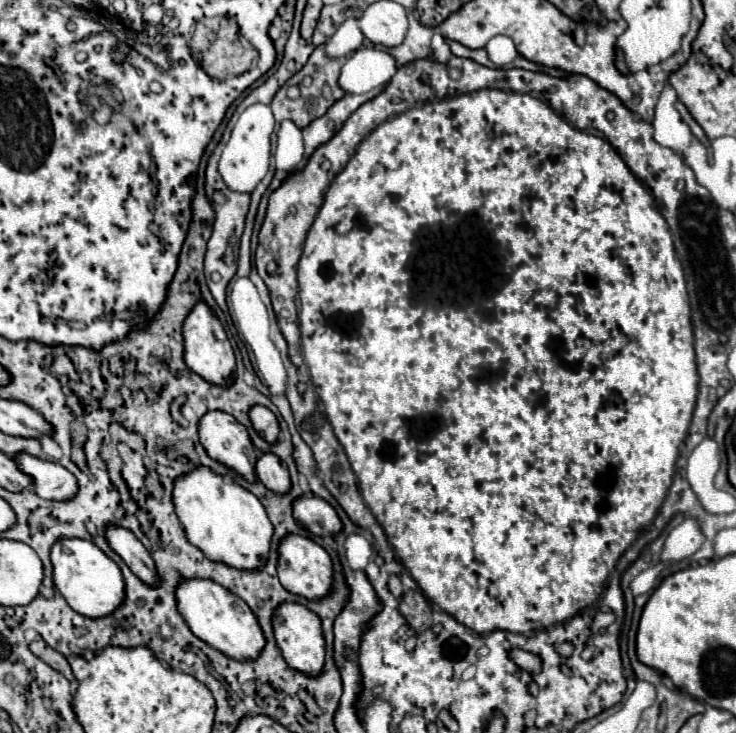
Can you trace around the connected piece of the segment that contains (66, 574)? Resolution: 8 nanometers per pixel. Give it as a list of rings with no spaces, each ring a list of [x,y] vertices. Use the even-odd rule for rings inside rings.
[[[77,538],[57,540],[51,548],[51,564],[55,588],[61,592],[61,596],[75,612],[87,618],[111,614],[125,598],[125,582],[119,566],[89,540]]]

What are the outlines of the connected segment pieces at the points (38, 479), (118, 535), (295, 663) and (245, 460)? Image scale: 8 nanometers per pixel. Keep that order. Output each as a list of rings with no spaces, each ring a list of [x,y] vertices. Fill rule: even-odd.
[[[17,452],[11,456],[21,472],[31,476],[33,484],[31,490],[47,500],[67,500],[73,498],[77,492],[75,476],[57,462],[41,460],[27,452]]]
[[[107,524],[105,526],[105,540],[125,560],[125,564],[131,568],[131,572],[135,576],[139,576],[149,586],[159,584],[153,558],[149,556],[147,548],[135,538],[135,534],[131,530],[121,528],[117,524]]]
[[[285,602],[279,604],[273,612],[273,634],[275,634],[275,642],[279,646],[279,650],[283,652],[285,662],[305,674],[319,674],[325,662],[325,640],[323,640],[323,632],[321,632],[321,620],[315,612],[309,612],[309,608],[305,608],[299,602]]]
[[[213,410],[213,412],[207,412],[201,420],[199,420],[199,438],[201,438],[201,444],[203,448],[207,450],[207,454],[211,458],[215,458],[217,462],[233,468],[235,472],[239,472],[243,478],[247,478],[249,482],[255,482],[255,460],[257,460],[257,450],[253,448],[251,440],[249,440],[249,434],[245,430],[245,426],[241,422],[237,422],[233,416],[229,416],[227,412],[221,412],[221,410]]]

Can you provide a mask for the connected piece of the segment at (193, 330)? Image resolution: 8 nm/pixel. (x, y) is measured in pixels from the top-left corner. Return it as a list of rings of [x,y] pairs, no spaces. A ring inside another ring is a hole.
[[[199,300],[183,320],[183,346],[185,346],[183,360],[195,374],[199,374],[211,384],[221,384],[221,386],[227,386],[233,380],[235,372],[233,348],[227,340],[227,334],[219,318],[211,312],[211,308],[203,300]]]

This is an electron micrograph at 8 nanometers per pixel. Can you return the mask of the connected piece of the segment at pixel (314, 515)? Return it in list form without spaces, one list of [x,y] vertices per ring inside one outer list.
[[[303,494],[297,500],[293,500],[293,516],[309,532],[319,536],[341,530],[341,520],[333,510],[333,506],[315,494],[309,494],[309,496]]]

